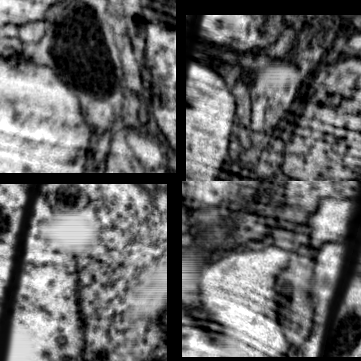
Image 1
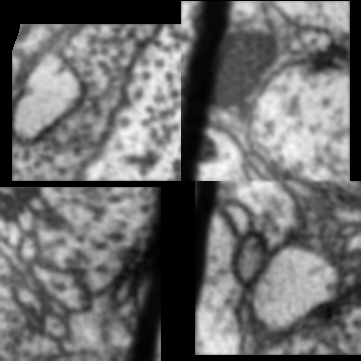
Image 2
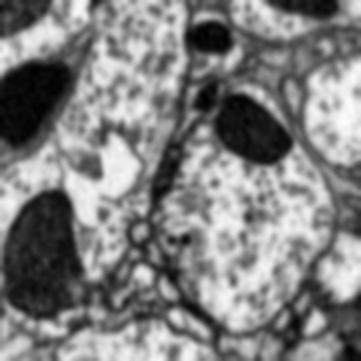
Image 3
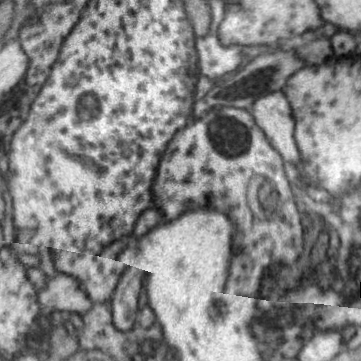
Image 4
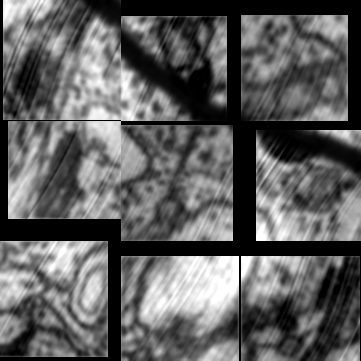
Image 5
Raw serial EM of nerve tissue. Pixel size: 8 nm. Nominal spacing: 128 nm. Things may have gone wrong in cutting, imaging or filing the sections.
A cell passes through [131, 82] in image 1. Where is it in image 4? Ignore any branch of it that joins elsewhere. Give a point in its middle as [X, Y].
[217, 60]

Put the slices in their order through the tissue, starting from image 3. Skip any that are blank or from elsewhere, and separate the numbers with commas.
3, 5, 4, 2, 1

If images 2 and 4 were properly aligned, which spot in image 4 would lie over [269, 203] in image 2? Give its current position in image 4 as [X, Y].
[262, 200]

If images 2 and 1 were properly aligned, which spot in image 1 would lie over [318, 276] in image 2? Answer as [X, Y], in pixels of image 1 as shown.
[227, 280]

